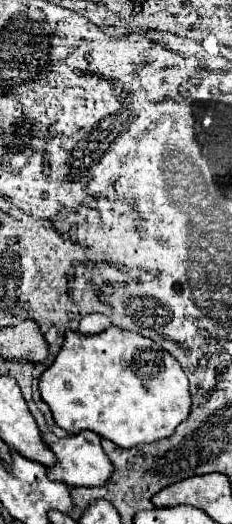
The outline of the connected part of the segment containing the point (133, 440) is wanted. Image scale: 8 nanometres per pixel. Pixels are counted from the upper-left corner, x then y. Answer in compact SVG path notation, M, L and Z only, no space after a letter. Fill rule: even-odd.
M108 327L98 335L66 331L66 343L56 361L40 377L40 395L48 403L58 427L68 433L90 429L124 449L170 437L190 413L188 377L176 359L152 339L118 327Z

